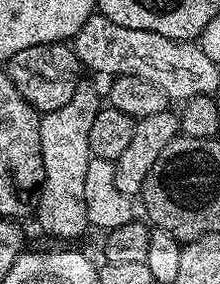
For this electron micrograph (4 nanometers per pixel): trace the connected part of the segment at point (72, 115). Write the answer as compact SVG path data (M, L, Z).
M80 85L69 97L66 105L61 109L53 109L46 112L39 120L41 129L41 157L45 177L43 188L39 191L39 206L37 208L37 220L55 239L75 239L83 230L88 230L87 214L85 213L85 173L89 170L89 161L93 158L89 149L89 129L93 126L94 119L101 106L101 95L87 85Z

